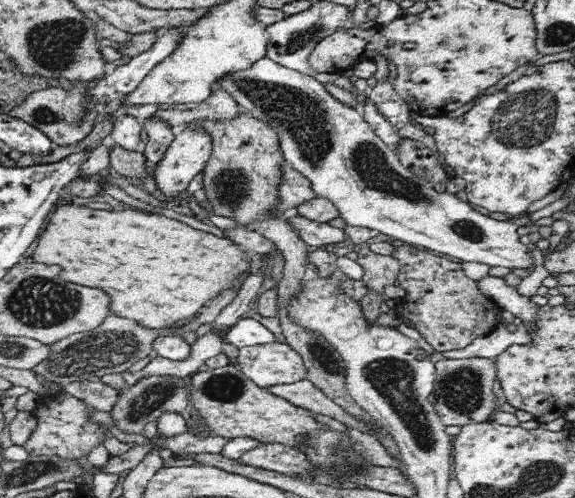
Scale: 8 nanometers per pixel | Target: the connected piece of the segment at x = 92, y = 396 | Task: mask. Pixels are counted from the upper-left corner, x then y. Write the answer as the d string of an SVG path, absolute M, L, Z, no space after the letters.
M72 381L64 386L64 391L98 411L110 412L119 396L118 390L101 381Z

